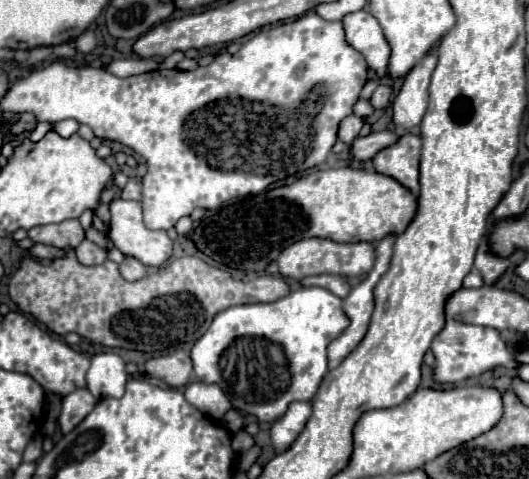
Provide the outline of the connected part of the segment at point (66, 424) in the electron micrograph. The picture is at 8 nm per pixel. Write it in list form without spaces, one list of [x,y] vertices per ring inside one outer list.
[[[77,389],[69,395],[65,395],[63,409],[59,415],[61,433],[67,435],[69,431],[73,431],[73,427],[77,427],[77,423],[81,423],[81,419],[85,419],[85,415],[89,415],[89,411],[93,411],[95,403],[97,403],[95,397],[87,389]]]

